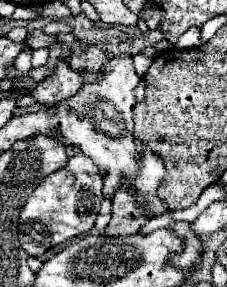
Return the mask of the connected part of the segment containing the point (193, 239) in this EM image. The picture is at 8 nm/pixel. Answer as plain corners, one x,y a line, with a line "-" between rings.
172,222
168,226
168,230
176,232
182,240
184,240
184,248
178,254
170,254
170,264
178,270
200,270
202,258
204,258
204,244
200,240
200,236
192,230
190,222

